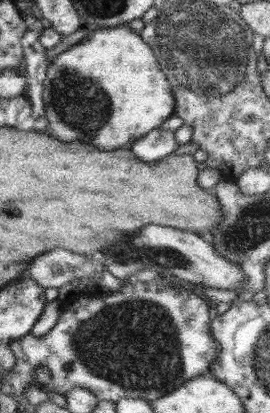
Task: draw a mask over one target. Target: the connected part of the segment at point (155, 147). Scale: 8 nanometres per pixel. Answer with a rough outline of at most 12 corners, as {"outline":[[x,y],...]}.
{"outline":[[158,127],[127,148],[144,162],[173,153],[173,132]]}

